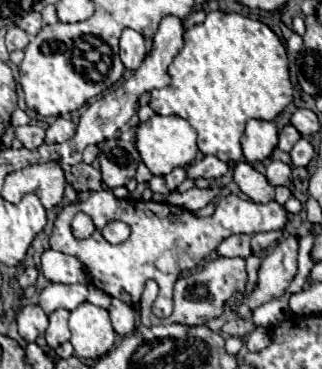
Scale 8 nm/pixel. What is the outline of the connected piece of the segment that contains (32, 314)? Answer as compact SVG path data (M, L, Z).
M26 305L26 307L20 309L20 313L16 317L16 323L18 323L20 337L26 343L34 343L36 337L46 331L48 317L44 315L44 311L38 305Z

